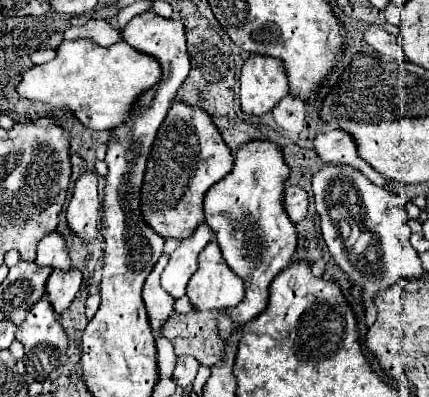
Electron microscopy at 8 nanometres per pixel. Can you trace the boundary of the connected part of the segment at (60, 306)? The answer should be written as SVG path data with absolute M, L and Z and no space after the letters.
M72 268L64 274L60 274L60 272L50 274L50 278L46 282L46 298L58 316L70 306L76 292L80 290L80 284L82 284L82 274L76 268Z

